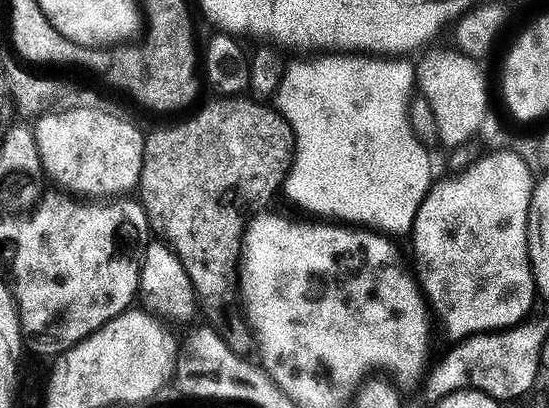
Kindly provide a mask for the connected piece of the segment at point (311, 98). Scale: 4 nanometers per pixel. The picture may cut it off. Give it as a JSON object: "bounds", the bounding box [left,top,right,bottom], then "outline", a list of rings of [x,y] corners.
{"bounds":[277,52,433,236],"outline":[[[335,52],[330,56],[311,56],[308,62],[295,62],[286,67],[285,73],[283,75],[283,82],[279,85],[279,92],[277,95],[277,109],[280,114],[282,114],[283,118],[291,125],[293,128],[293,132],[295,133],[295,152],[293,155],[293,161],[291,163],[291,173],[287,175],[287,181],[285,183],[285,194],[288,194],[289,197],[292,198],[293,201],[296,202],[297,205],[300,206],[303,210],[308,210],[308,215],[318,216],[323,220],[334,220],[339,224],[350,224],[355,228],[370,228],[376,232],[382,232],[384,235],[392,236],[391,234],[407,234],[410,235],[412,233],[413,227],[415,225],[415,218],[419,214],[419,209],[421,208],[421,204],[423,203],[424,198],[427,197],[432,185],[433,179],[431,179],[431,158],[429,155],[428,147],[422,146],[422,144],[417,140],[417,136],[413,132],[413,128],[409,124],[409,116],[407,113],[409,112],[409,108],[411,107],[411,100],[413,97],[413,91],[417,86],[417,70],[414,65],[410,66],[407,63],[407,60],[388,60],[383,56],[348,56],[343,52]]]}

